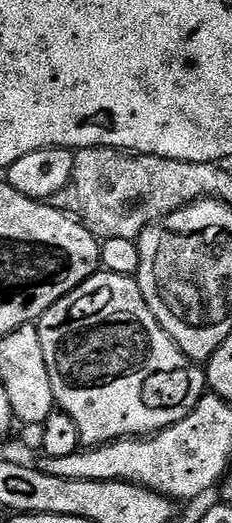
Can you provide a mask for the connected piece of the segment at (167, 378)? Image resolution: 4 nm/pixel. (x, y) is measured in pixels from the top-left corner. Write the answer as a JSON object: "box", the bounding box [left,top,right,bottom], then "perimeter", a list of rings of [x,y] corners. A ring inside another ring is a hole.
{"box":[36,270,207,448],"perimeter":[[[99,270],[75,291],[56,301],[52,309],[42,314],[36,326],[44,349],[44,362],[48,364],[48,377],[52,377],[55,404],[76,421],[83,448],[103,447],[118,439],[157,435],[184,421],[207,394],[205,370],[189,359],[156,321],[140,293],[137,278]]]}

